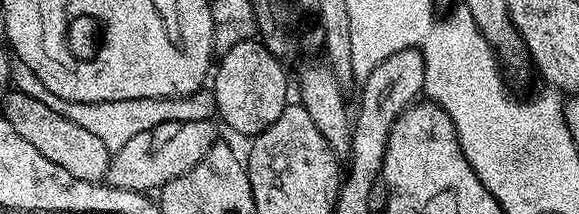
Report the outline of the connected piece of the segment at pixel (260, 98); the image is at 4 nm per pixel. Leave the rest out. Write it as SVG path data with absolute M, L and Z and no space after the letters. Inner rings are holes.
M247 39L234 45L234 49L223 52L210 79L219 122L224 122L230 130L247 137L258 136L274 125L274 121L278 121L278 117L282 117L290 105L288 75L284 67L285 64L256 39Z

